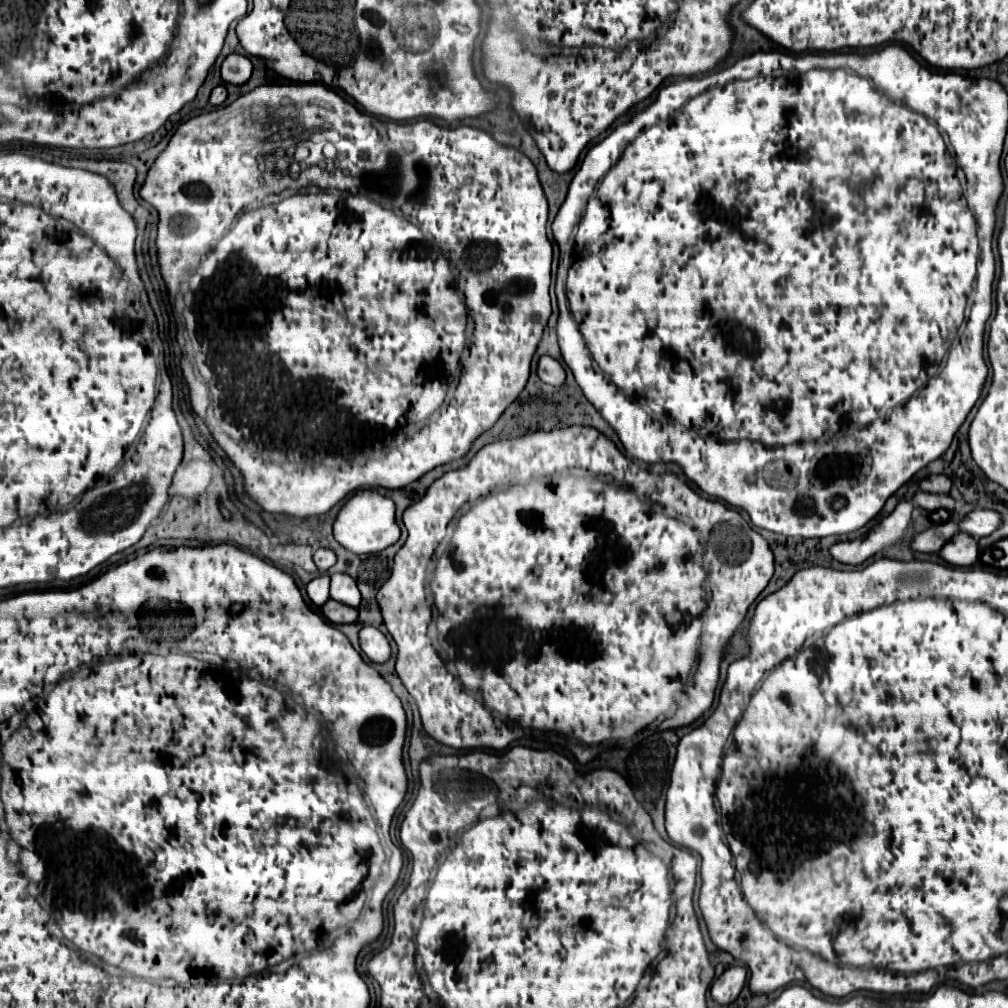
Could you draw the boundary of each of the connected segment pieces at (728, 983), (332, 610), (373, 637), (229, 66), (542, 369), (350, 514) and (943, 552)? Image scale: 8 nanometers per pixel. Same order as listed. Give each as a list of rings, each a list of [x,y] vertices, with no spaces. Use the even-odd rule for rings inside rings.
[[[728,967],[720,977],[715,978],[710,987],[710,993],[716,1003],[728,1005],[740,995],[746,983],[746,969],[744,967]]]
[[[328,599],[324,605],[322,605],[322,615],[334,623],[334,625],[346,625],[346,623],[356,623],[358,619],[358,609],[354,607],[348,607],[344,603],[338,603],[334,599]]]
[[[362,627],[360,629],[360,649],[372,663],[386,663],[392,655],[390,643],[382,631],[376,627]]]
[[[230,53],[222,61],[222,81],[226,85],[244,85],[252,75],[252,61],[246,55],[240,53]]]
[[[544,355],[538,361],[538,377],[548,385],[562,385],[566,379],[566,373],[556,359]]]
[[[360,489],[344,503],[336,521],[334,521],[334,537],[336,541],[352,553],[378,553],[386,547],[394,545],[400,537],[400,527],[396,523],[396,505],[394,501],[376,489]]]
[[[956,533],[954,541],[948,541],[940,549],[940,557],[954,567],[970,567],[978,559],[978,543],[970,535]]]

